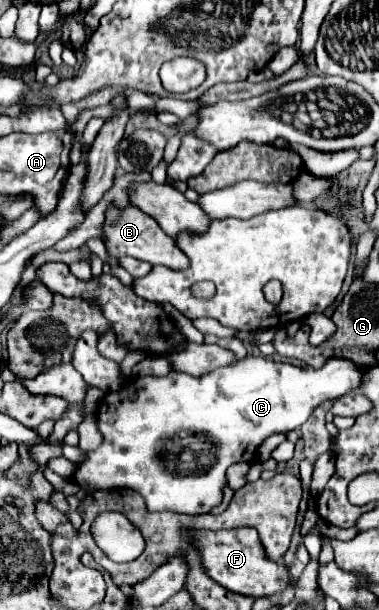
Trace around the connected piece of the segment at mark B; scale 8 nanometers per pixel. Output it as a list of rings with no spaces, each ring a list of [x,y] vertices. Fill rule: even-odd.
[[[128,205],[124,211],[118,211],[116,207],[110,207],[108,213],[106,213],[104,233],[106,233],[104,243],[106,243],[112,257],[120,259],[124,255],[130,255],[134,259],[148,261],[152,265],[164,265],[164,267],[170,267],[170,269],[186,269],[188,267],[188,257],[176,245],[176,239],[166,235],[160,229],[160,225],[156,223],[156,219],[150,217],[148,213],[136,209],[136,205]]]

